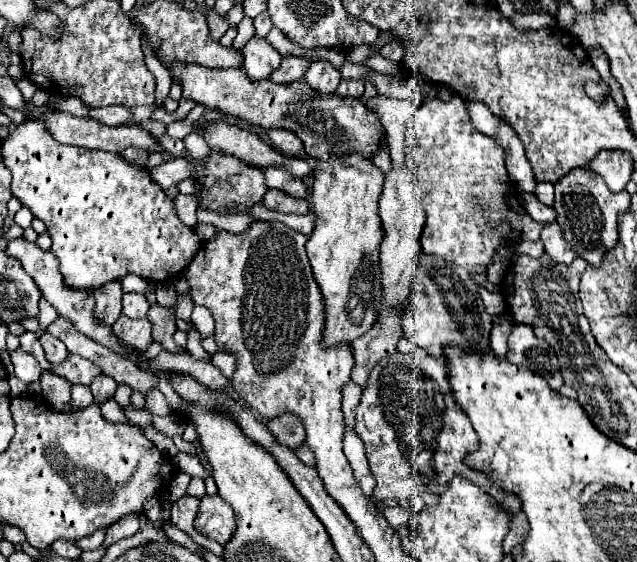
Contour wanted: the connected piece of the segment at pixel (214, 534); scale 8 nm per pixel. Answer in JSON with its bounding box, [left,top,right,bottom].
[195,494,237,544]

